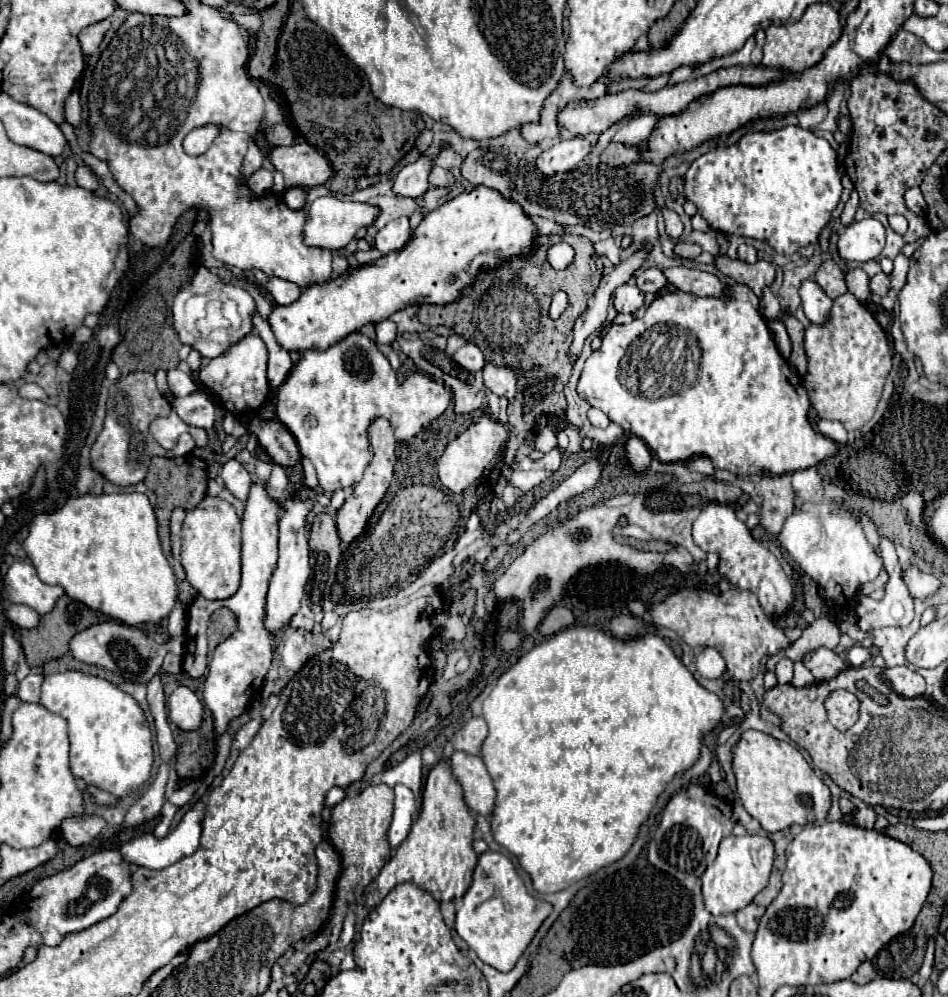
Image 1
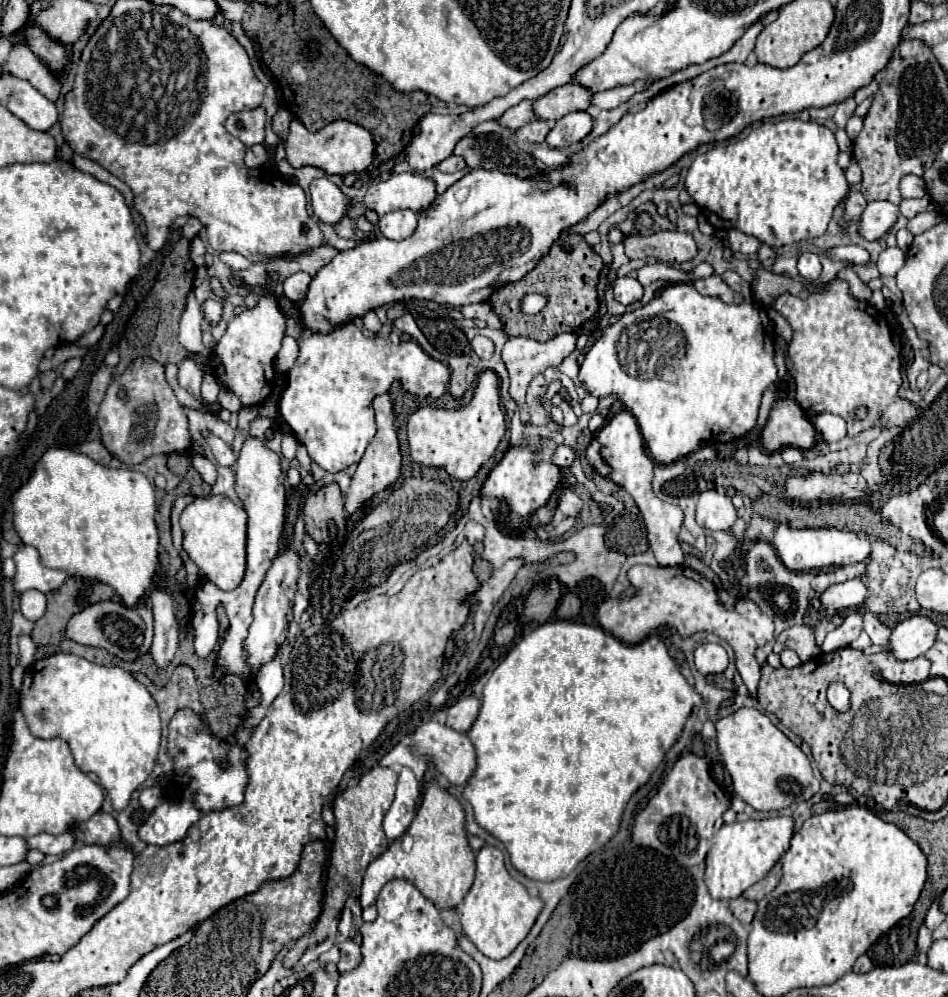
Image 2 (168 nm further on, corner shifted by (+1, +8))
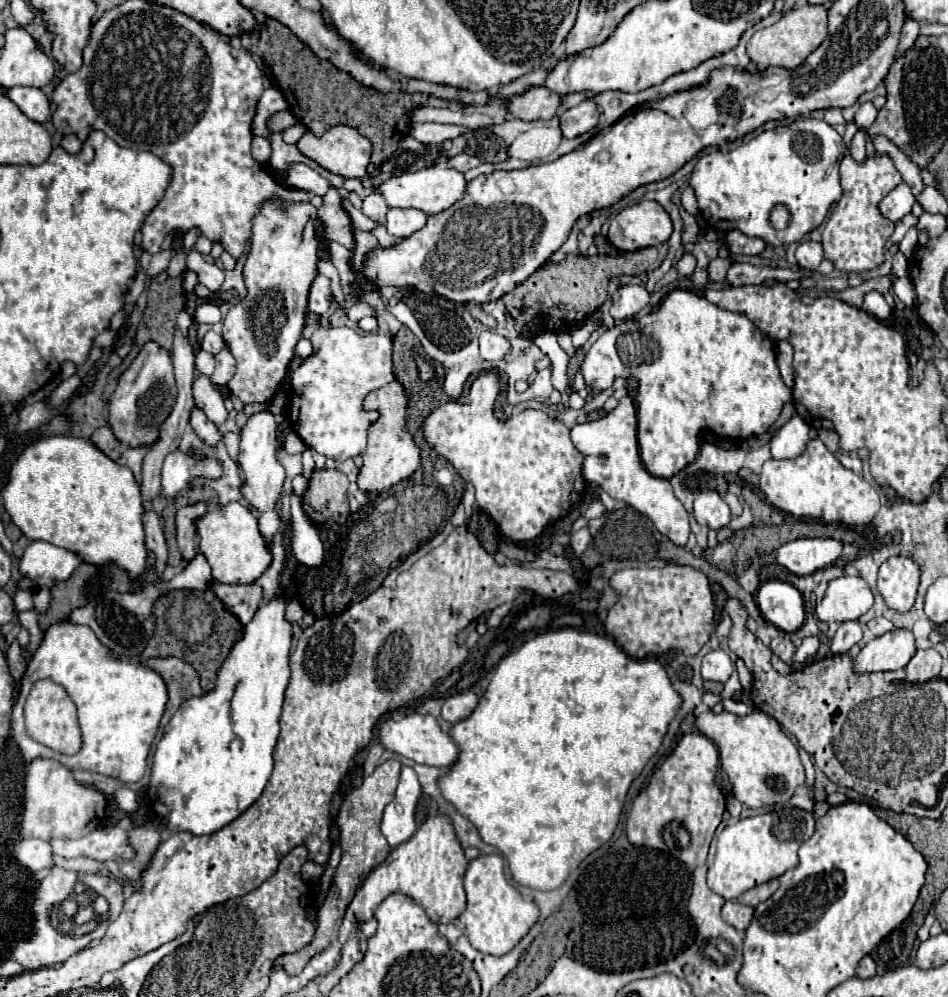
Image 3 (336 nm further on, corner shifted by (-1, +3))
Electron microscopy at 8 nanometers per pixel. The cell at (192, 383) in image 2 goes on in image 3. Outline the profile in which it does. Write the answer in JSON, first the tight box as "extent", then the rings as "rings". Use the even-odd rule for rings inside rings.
{"extent":[193,374,227,426],"rings":[[[201,374],[193,380],[193,398],[195,398],[195,406],[201,408],[205,412],[205,416],[211,422],[215,422],[217,426],[221,426],[227,420],[223,396],[219,394],[217,388],[213,388],[213,384],[209,384],[207,376]]]}

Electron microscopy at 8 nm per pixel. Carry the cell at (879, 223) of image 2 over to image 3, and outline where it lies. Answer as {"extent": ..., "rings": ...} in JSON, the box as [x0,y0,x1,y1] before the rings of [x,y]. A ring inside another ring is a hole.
{"extent":[879,184,915,222],"rings":[[[899,184],[897,188],[893,188],[879,204],[879,212],[891,220],[891,222],[899,222],[905,214],[911,212],[911,206],[915,204],[915,196],[911,194],[907,184]]]}

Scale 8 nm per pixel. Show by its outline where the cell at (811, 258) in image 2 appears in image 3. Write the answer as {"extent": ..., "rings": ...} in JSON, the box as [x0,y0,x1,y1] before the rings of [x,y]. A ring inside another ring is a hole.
{"extent":[795,242,823,270],"rings":[[[801,242],[795,258],[803,270],[817,270],[823,260],[823,248],[817,242]]]}

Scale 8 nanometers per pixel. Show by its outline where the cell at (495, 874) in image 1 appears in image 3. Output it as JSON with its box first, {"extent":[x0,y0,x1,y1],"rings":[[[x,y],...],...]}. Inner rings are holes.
{"extent":[461,854,537,956],"rings":[[[483,854],[471,860],[463,884],[467,892],[467,910],[461,914],[461,922],[465,924],[469,942],[479,952],[505,956],[505,952],[509,952],[537,922],[537,904],[523,900],[523,896],[507,882],[503,872],[503,858],[499,854]]]}

